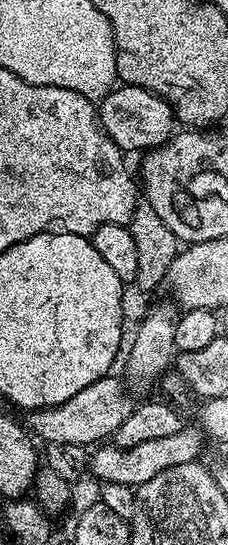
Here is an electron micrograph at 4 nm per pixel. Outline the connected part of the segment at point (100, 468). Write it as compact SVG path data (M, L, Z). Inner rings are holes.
M182 427L174 431L174 435L165 435L158 439L149 439L146 443L138 443L138 447L126 447L119 449L115 443L100 443L91 450L88 458L88 473L97 477L100 483L126 483L133 487L146 483L149 479L154 479L161 471L166 471L169 467L178 467L178 463L190 463L197 460L201 455L200 451L204 447L204 437L196 429Z

